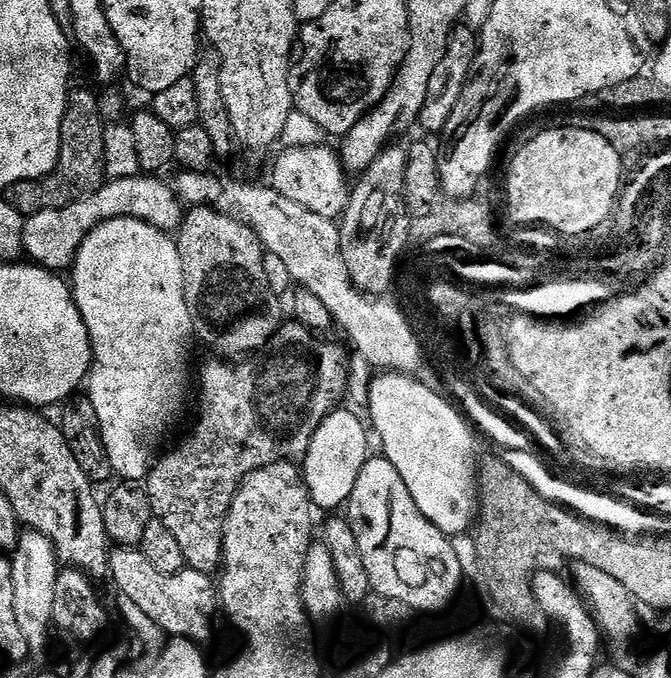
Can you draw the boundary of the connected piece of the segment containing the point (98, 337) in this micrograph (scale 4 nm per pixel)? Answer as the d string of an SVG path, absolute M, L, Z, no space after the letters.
M115 216L109 220L103 220L81 242L76 252L76 259L72 261L70 269L70 287L72 297L76 299L76 309L82 314L86 322L88 337L92 340L92 370L88 373L86 381L86 395L90 402L94 402L94 410L98 414L102 442L106 446L106 454L110 458L110 466L113 473L124 482L140 482L148 475L149 468L154 463L152 451L160 440L160 435L168 428L168 423L184 408L184 399L188 396L188 351L192 348L194 333L192 319L190 318L190 306L186 302L184 293L184 275L182 274L182 258L175 239L169 233L163 232L152 224L139 220L134 216Z

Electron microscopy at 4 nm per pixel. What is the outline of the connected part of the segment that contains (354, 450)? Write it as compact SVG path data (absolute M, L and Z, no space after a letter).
M337 410L328 413L313 434L310 446L302 458L302 475L304 485L308 487L308 497L317 509L340 510L347 505L354 490L354 482L358 480L362 466L370 458L370 451L368 452L370 432L366 424L365 428L354 413Z

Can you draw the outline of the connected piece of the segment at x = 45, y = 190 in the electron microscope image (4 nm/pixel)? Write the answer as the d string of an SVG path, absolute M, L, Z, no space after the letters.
M80 88L69 91L68 109L62 118L59 160L54 171L38 180L23 180L7 189L4 199L25 216L44 209L58 209L94 193L106 182L105 119L97 93Z

